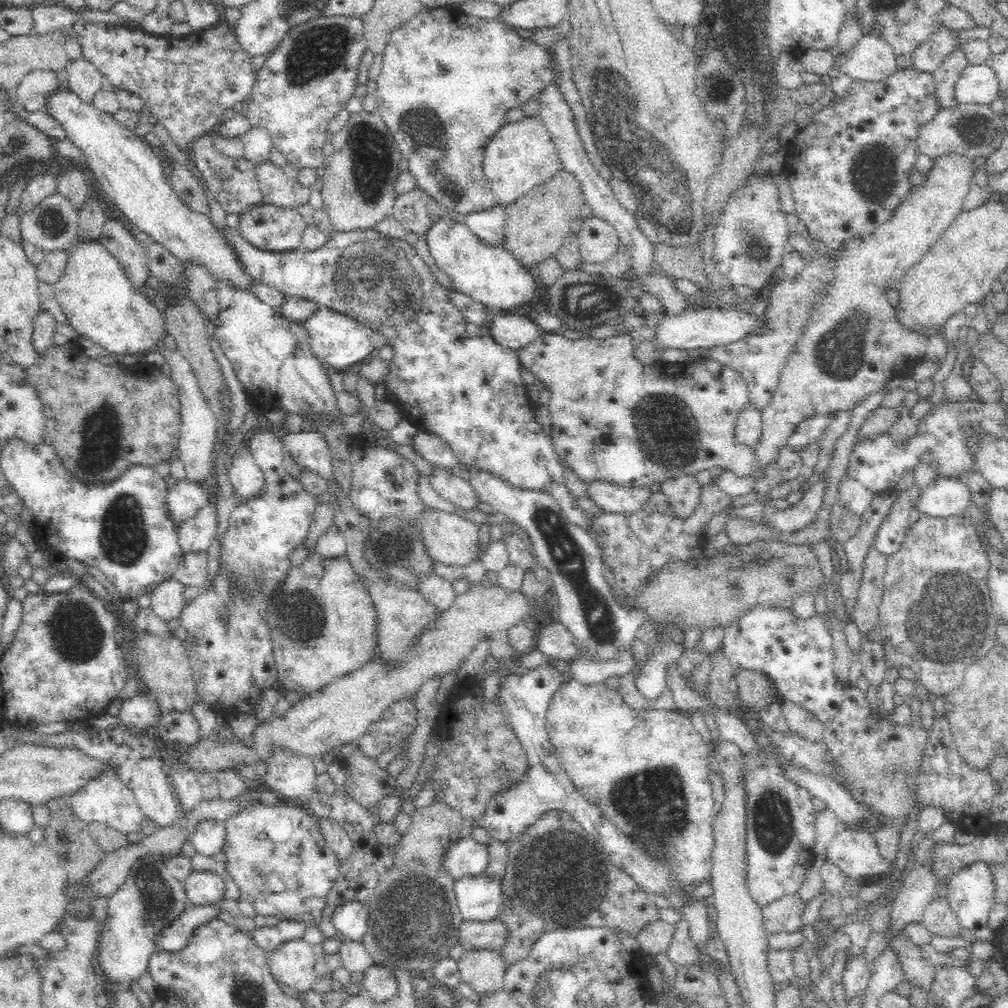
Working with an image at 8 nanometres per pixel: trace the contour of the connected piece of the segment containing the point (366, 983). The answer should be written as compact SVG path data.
M373 963L372 966L363 970L359 988L373 1002L380 1002L388 1000L396 994L397 981L389 969Z

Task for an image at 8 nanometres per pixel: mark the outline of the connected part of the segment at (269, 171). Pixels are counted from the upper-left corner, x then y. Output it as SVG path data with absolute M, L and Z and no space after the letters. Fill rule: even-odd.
M270 161L257 165L256 177L260 182L263 203L281 210L298 206L295 194L296 181L288 180L285 172Z

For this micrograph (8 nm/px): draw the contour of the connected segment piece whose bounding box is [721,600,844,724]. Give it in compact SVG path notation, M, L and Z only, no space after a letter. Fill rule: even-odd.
M780 600L754 602L748 608L741 609L734 620L728 620L724 626L721 646L730 663L736 667L762 672L773 685L777 699L801 705L816 715L824 724L836 712L844 699L843 688L833 672L832 635L828 632L826 612L811 611L808 618L796 616L787 604Z

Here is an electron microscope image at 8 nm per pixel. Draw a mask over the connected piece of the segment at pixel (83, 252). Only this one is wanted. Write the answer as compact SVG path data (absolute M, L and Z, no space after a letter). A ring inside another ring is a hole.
M99 242L73 243L68 252L70 262L66 274L53 284L54 296L67 325L79 337L90 338L115 356L146 353L162 342L167 335L164 317L146 296L134 290L117 261Z

